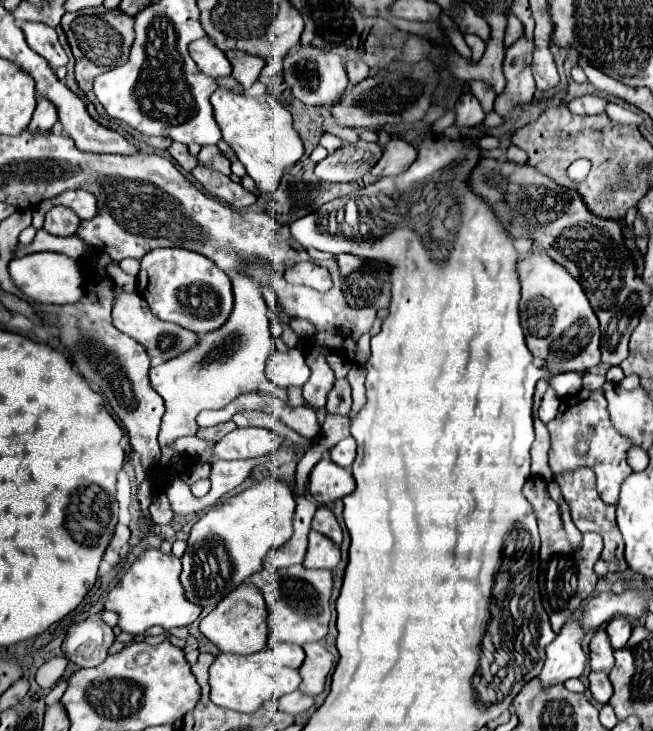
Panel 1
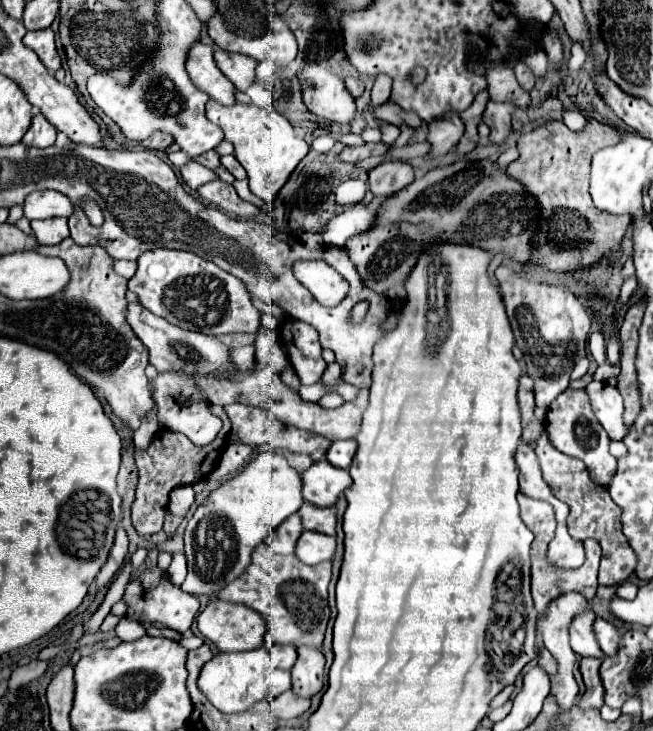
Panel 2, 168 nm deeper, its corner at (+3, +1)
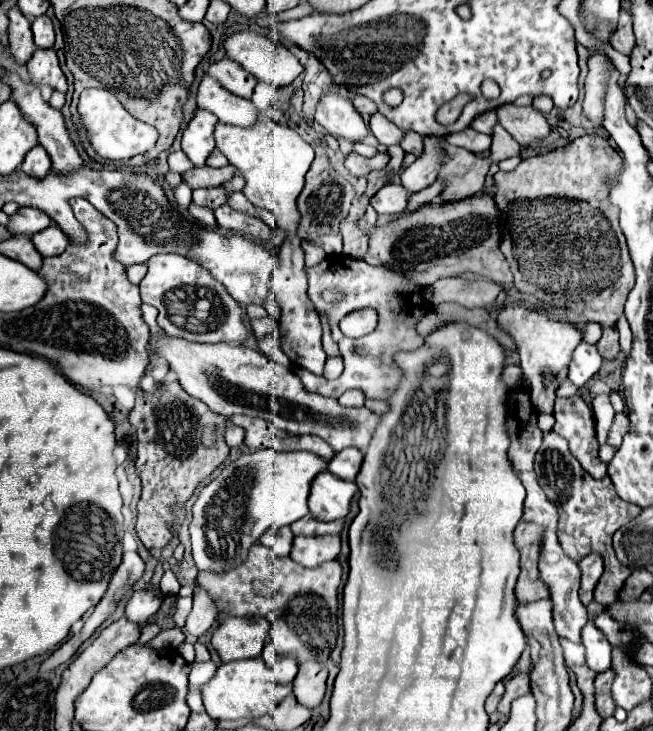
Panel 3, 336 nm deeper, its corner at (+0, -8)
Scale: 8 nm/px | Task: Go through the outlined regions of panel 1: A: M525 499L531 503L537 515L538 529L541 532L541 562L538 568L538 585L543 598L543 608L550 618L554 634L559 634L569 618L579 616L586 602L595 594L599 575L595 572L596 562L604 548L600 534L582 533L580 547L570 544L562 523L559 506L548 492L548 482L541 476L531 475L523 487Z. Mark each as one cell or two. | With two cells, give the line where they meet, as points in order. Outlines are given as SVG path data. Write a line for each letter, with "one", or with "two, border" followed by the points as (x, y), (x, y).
A: one

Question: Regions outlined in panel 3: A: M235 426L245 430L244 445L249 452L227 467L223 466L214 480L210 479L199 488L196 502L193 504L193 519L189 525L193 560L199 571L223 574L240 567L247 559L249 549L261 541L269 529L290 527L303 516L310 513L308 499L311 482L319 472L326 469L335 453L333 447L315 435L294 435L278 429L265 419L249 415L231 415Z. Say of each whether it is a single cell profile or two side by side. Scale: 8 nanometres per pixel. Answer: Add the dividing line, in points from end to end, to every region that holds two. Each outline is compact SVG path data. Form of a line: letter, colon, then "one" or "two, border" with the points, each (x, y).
A: two, border (249, 451), (264, 448), (272, 448), (277, 451), (305, 450), (315, 453), (327, 463)

